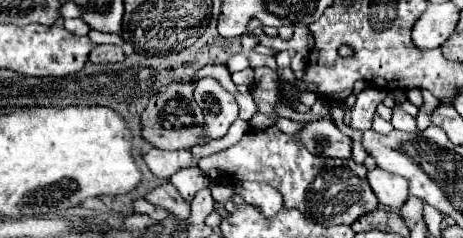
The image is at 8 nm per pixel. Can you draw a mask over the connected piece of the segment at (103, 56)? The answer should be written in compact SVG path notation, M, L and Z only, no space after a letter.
M101 44L101 46L95 46L89 54L89 60L93 64L109 64L109 62L123 62L125 54L121 50L121 46L115 46L115 44Z

